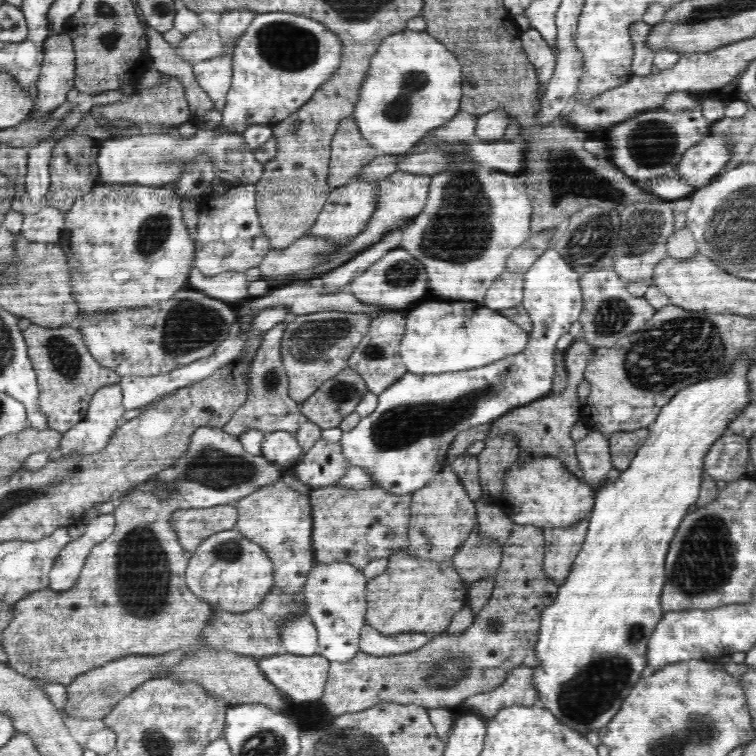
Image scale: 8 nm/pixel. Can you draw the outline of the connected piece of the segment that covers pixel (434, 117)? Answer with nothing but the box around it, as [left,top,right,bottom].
[352,29,461,154]

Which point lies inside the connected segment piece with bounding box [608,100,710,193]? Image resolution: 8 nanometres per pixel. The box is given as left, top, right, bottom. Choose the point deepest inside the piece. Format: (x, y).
(649, 145)

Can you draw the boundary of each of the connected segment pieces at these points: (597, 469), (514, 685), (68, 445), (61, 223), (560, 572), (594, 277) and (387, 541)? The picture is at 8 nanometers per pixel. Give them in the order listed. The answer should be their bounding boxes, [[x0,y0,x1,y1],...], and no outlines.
[[575,429,613,489],[460,666,538,720],[59,384,124,455],[20,206,65,243],[542,517,589,586],[579,269,656,349],[308,484,411,570]]

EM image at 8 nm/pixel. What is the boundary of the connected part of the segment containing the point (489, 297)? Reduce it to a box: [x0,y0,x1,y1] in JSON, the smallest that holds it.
[484,272,526,311]

